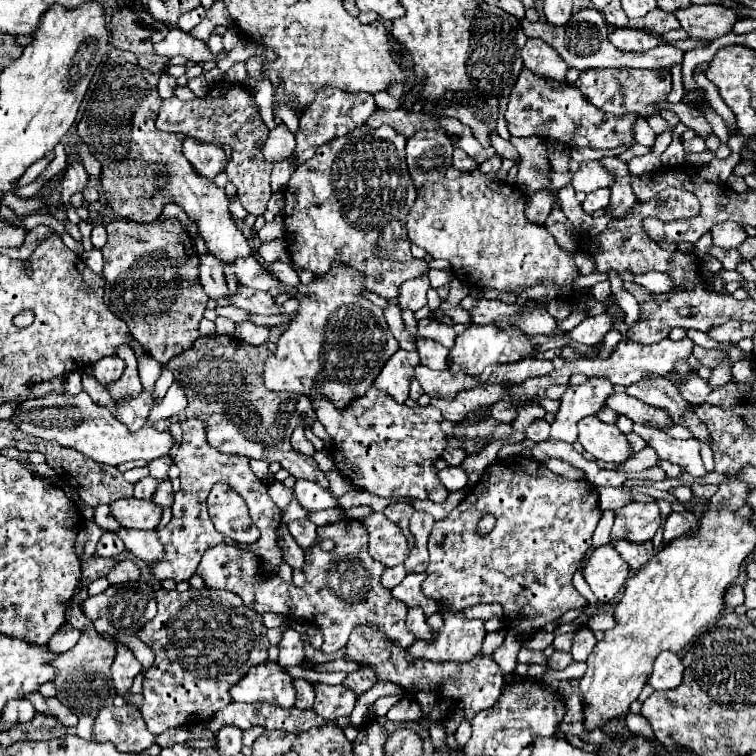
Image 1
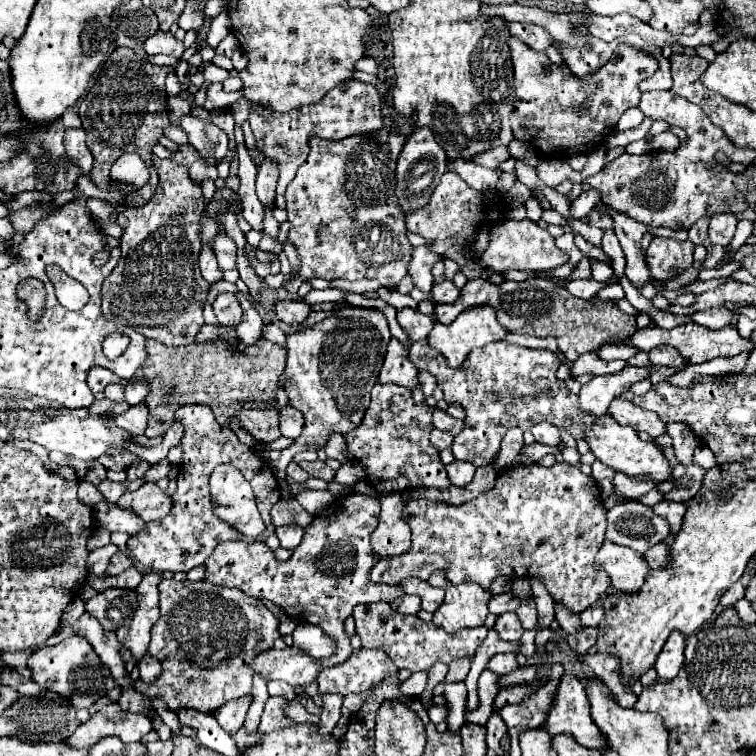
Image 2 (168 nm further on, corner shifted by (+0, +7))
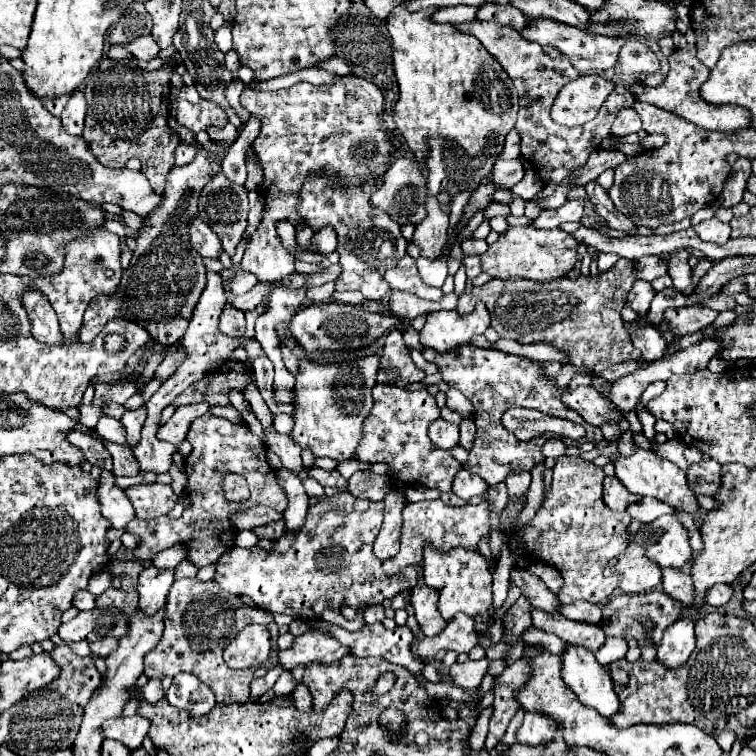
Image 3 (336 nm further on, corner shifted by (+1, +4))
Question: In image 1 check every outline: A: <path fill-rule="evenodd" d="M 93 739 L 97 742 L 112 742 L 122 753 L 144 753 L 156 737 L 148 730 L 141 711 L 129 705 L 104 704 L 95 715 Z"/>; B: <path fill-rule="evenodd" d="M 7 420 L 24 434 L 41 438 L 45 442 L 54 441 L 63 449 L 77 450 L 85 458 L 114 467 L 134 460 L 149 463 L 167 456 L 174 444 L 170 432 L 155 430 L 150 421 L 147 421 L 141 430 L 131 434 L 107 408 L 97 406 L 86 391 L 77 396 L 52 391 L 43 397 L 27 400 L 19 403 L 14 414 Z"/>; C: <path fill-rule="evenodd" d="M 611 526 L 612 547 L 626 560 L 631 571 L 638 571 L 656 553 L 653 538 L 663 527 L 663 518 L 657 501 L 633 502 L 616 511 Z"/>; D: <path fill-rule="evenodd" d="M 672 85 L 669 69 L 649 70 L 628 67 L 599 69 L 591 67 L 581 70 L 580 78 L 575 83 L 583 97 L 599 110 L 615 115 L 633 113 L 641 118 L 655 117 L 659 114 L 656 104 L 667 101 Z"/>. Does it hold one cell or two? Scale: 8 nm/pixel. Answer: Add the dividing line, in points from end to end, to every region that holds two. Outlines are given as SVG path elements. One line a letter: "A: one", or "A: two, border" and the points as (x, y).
A: one
B: one
C: two, border (611, 541), (631, 541), (650, 541)
D: one

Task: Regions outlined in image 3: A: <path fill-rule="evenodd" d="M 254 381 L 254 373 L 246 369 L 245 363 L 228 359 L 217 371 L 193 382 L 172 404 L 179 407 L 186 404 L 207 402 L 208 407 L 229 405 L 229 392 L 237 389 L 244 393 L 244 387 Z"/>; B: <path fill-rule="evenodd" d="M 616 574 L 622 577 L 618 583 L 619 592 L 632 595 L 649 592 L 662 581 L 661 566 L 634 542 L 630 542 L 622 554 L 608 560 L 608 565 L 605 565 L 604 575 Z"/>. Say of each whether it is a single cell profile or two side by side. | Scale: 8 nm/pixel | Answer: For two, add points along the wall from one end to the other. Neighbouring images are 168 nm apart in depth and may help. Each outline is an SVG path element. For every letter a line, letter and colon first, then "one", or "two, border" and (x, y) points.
A: one
B: one

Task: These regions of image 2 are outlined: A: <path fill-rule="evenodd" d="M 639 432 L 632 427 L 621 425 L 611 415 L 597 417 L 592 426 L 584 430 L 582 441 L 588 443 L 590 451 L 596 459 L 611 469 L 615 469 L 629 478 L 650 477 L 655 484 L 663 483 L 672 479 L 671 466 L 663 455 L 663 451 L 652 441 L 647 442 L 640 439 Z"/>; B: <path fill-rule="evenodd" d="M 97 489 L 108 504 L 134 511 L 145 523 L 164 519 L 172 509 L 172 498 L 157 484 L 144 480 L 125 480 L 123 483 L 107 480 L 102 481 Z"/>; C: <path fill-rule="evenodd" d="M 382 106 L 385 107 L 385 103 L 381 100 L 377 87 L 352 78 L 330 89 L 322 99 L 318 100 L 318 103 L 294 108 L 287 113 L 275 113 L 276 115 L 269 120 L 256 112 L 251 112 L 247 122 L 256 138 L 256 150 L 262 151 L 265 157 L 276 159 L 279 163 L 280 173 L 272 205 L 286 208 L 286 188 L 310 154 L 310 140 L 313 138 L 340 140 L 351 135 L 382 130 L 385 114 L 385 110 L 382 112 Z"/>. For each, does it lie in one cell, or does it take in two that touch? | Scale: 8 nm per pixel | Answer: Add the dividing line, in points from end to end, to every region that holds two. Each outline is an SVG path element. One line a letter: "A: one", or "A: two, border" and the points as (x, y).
A: one
B: two, border (144, 482), (134, 490), (127, 491), (117, 503)
C: one

